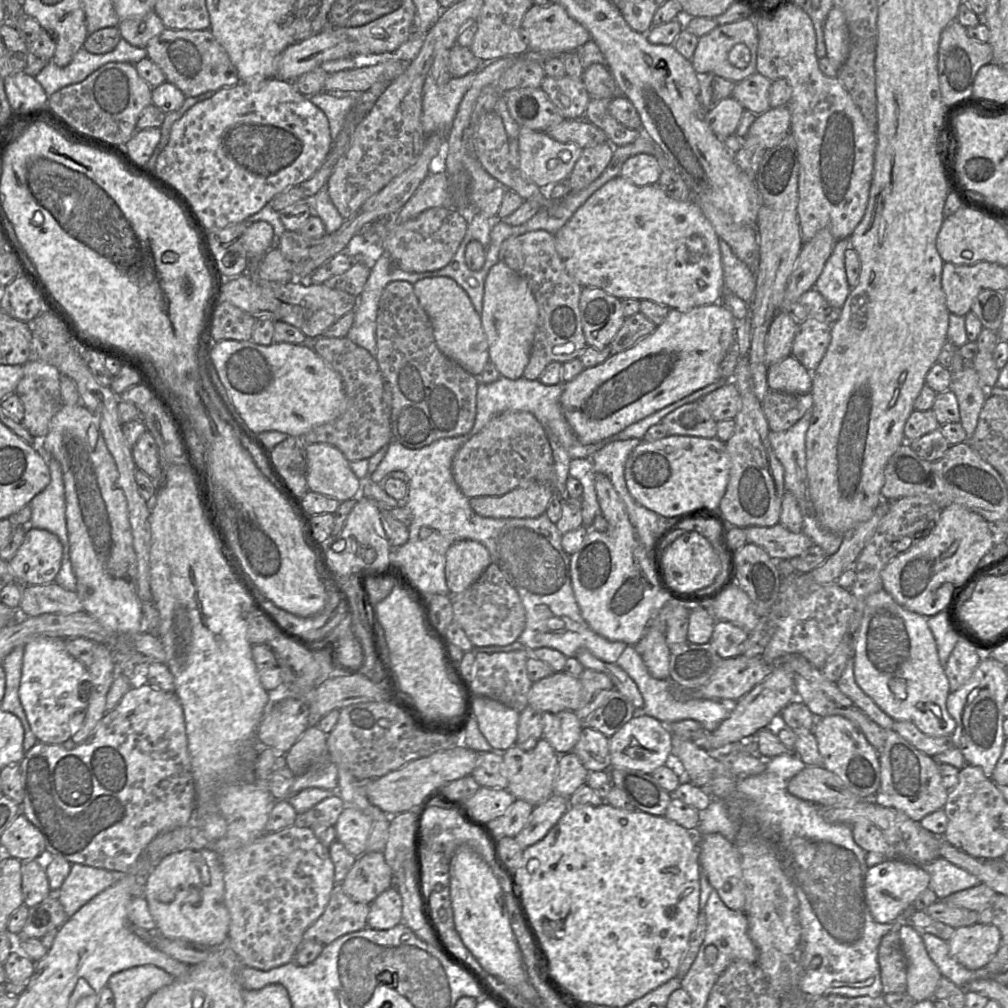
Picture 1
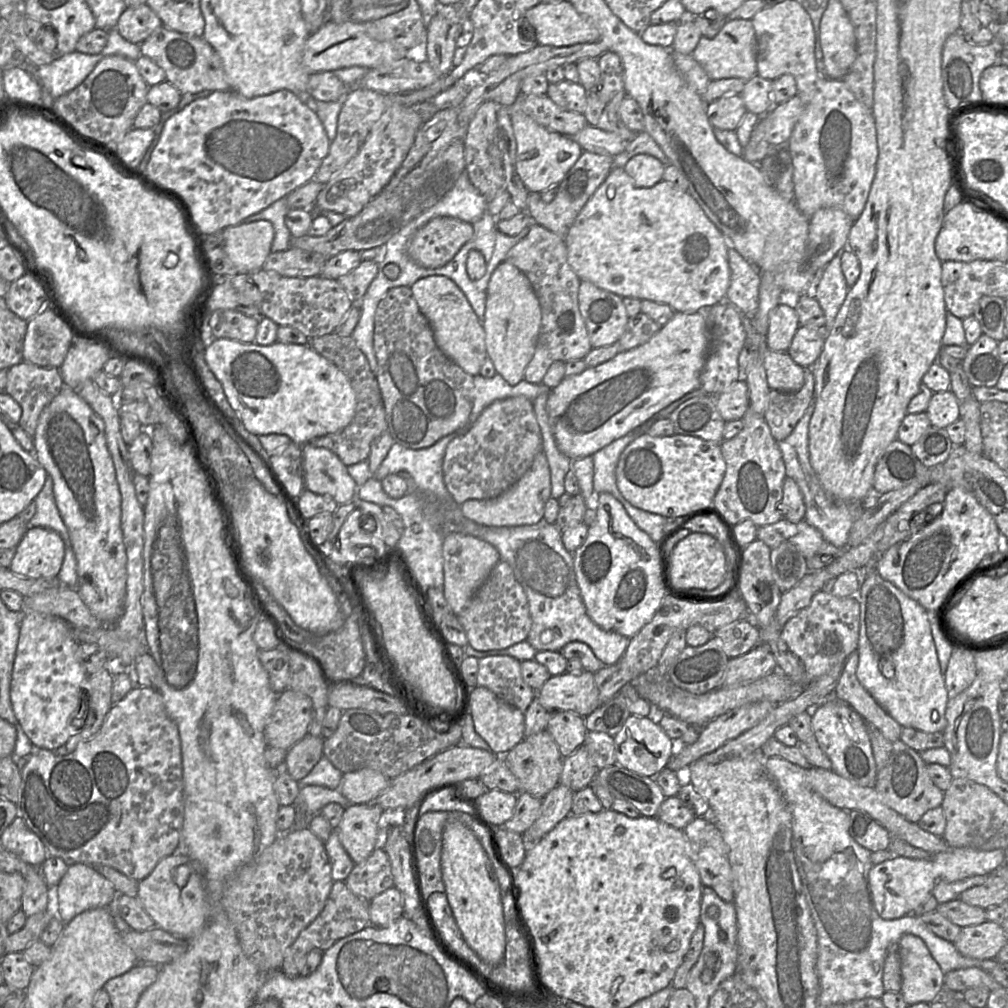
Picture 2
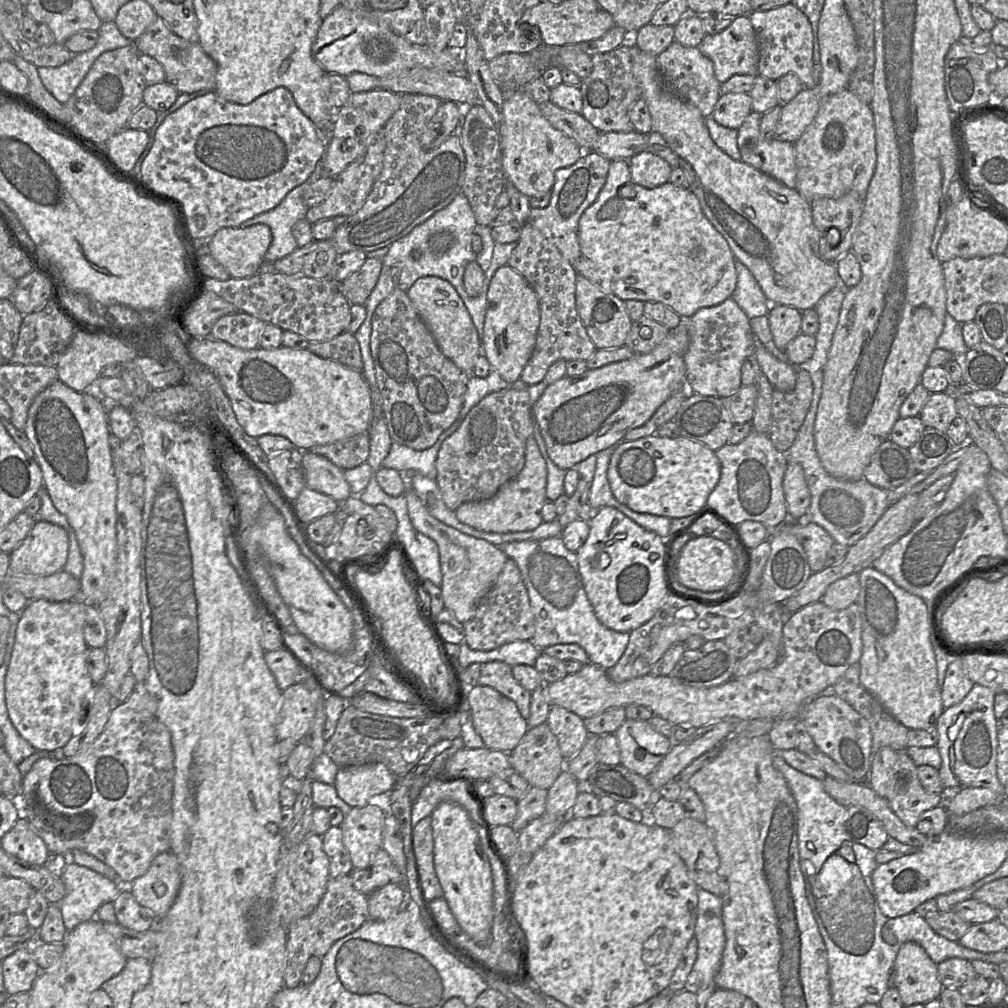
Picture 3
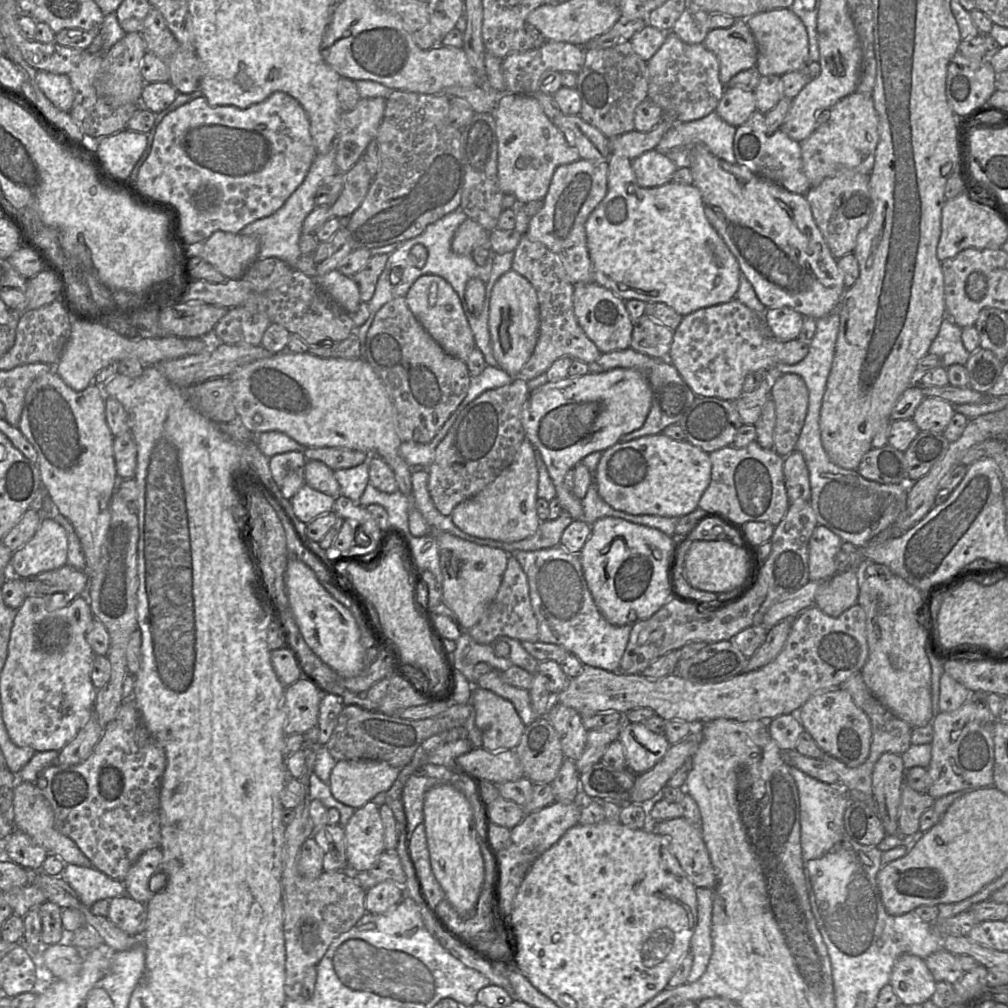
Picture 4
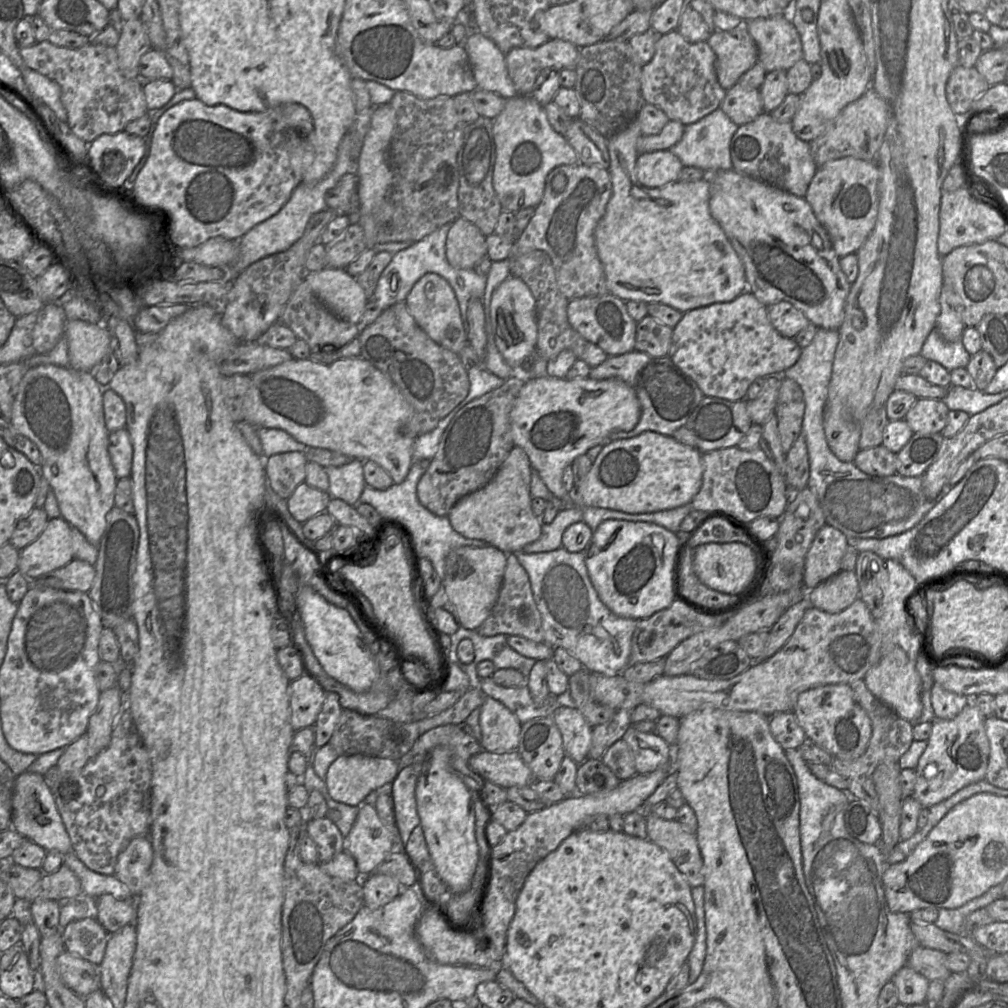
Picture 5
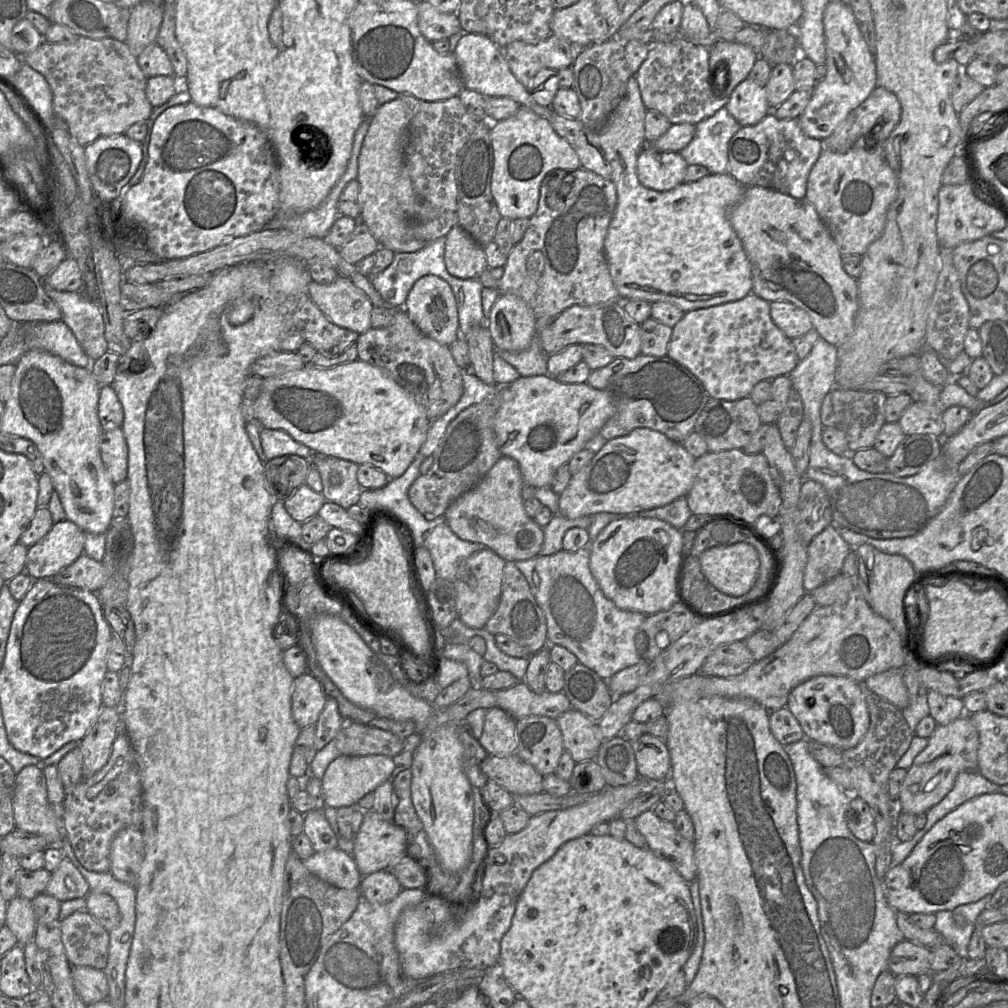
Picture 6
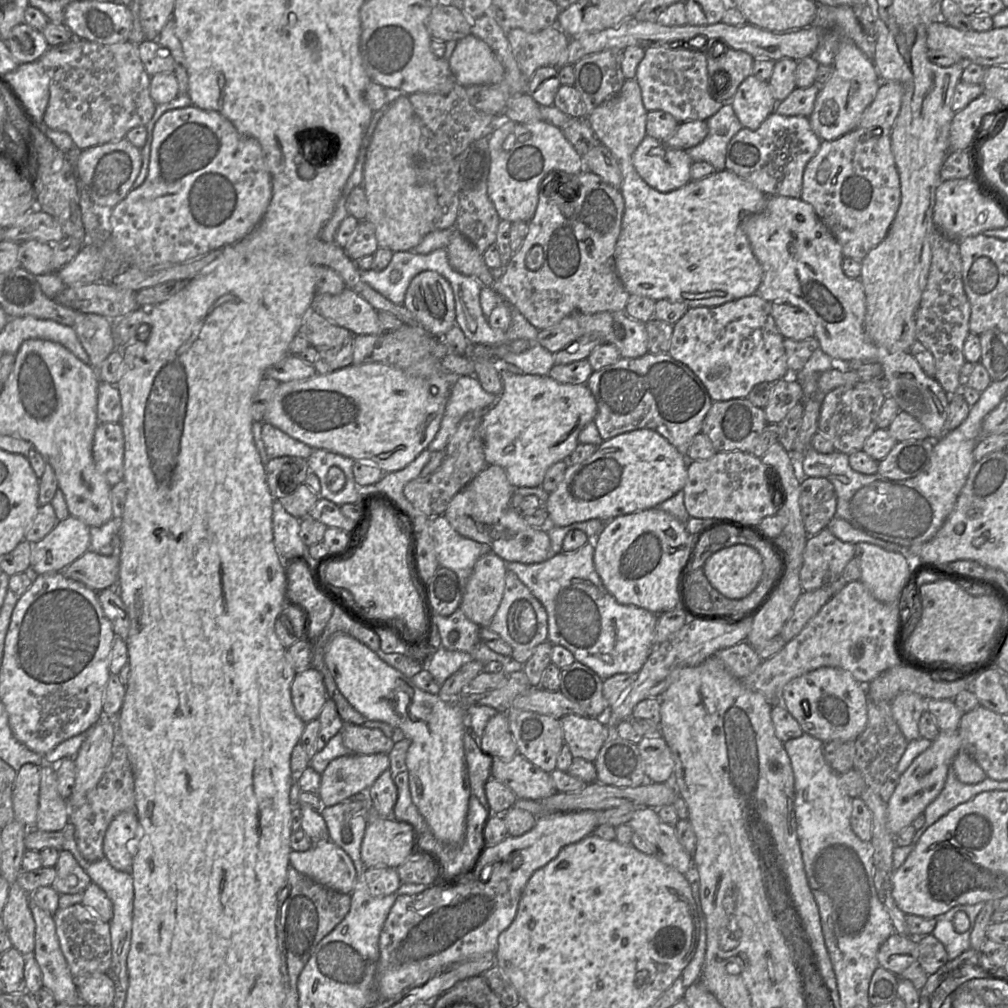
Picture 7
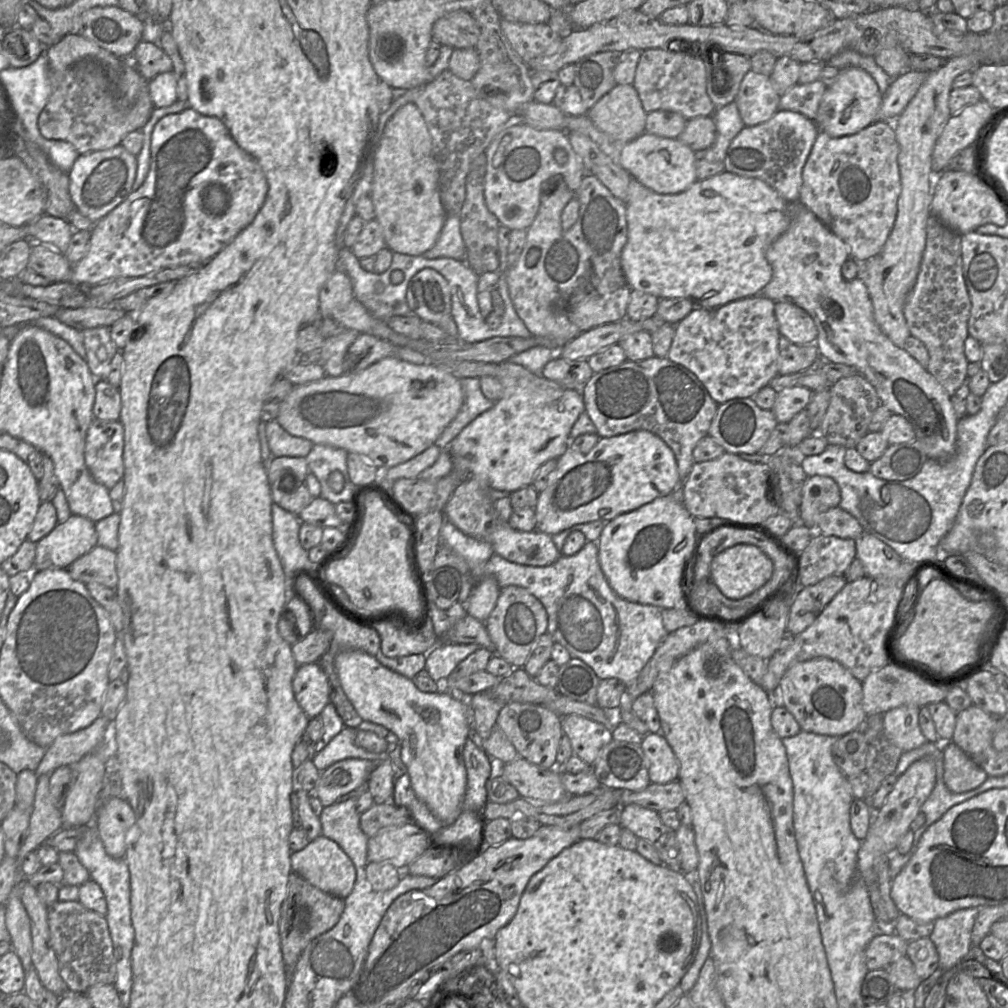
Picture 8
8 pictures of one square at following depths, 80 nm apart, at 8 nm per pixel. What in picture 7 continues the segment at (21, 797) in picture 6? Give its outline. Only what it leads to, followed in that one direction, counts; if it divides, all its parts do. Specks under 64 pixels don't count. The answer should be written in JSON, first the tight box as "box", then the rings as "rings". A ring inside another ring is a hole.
{"box":[13,763,41,830],"rings":[[[27,763],[17,772],[13,789],[13,809],[15,819],[24,824],[28,830],[35,829],[39,805],[41,766]]]}

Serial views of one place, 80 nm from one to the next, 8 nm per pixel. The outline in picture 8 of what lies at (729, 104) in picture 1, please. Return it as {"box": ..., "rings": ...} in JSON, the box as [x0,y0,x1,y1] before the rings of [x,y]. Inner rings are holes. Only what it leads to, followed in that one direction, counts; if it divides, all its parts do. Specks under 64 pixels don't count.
{"box":[734,70,780,127],"rings":[[[750,70],[734,101],[745,126],[752,127],[767,122],[779,111],[780,98],[770,76]]]}

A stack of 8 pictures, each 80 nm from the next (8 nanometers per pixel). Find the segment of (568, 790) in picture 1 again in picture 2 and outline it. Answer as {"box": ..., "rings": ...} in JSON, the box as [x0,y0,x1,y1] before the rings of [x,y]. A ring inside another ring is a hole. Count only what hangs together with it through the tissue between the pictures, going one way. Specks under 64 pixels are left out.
{"box":[560,745,598,792],"rings":[[[581,745],[573,754],[564,758],[560,783],[578,792],[591,786],[598,771],[588,750]]]}

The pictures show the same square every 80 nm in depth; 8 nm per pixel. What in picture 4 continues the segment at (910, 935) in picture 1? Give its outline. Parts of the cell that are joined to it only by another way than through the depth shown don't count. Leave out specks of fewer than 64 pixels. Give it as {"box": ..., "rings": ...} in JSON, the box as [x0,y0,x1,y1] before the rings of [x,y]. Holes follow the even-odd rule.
{"box":[889,953,936,1006],"rings":[[[909,953],[897,958],[889,982],[900,1002],[910,1006],[930,1000],[936,983],[924,959]]]}

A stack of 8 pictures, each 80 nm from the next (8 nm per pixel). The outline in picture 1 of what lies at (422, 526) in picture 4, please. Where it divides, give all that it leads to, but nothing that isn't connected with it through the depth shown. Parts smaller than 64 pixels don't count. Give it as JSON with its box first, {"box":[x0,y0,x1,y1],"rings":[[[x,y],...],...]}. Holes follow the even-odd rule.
{"box":[445,540,492,594],"rings":[[[474,540],[453,543],[446,552],[445,578],[449,594],[470,587],[492,563],[488,549]]]}

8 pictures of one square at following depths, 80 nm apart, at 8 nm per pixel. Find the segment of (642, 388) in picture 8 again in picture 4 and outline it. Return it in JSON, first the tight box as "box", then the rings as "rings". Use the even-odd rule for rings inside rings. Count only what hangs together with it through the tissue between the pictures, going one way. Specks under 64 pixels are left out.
{"box":[588,347,697,442],"rings":[[[630,347],[602,353],[596,361],[588,364],[588,366],[591,373],[601,373],[614,368],[635,369],[645,376],[651,386],[652,404],[644,424],[639,429],[623,435],[619,442],[627,442],[642,436],[660,434],[667,426],[677,424],[697,397],[668,359],[651,357]]]}

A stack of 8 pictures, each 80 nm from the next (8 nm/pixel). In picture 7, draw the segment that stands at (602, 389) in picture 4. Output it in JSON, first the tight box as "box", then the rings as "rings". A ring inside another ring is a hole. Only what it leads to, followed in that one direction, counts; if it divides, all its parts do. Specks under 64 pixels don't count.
{"box":[481,369,597,488],"rings":[[[500,369],[503,390],[497,401],[487,410],[481,424],[485,459],[489,465],[501,466],[514,488],[533,488],[542,485],[545,473],[550,466],[567,460],[575,450],[581,430],[597,414],[597,402],[585,384],[563,384],[548,375],[514,373]]]}

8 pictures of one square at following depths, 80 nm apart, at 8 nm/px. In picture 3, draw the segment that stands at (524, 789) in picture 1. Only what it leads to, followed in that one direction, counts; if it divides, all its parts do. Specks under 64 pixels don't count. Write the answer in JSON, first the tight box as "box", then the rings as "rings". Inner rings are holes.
{"box":[509,723,566,790],"rings":[[[547,723],[529,728],[509,757],[511,767],[531,787],[546,790],[557,780],[566,763],[558,740]]]}

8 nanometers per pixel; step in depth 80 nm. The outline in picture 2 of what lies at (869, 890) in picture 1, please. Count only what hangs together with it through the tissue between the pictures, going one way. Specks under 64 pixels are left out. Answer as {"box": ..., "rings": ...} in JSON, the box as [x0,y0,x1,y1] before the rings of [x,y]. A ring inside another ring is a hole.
{"box":[868,848,1006,920],"rings":[[[951,848],[931,854],[927,859],[895,856],[873,865],[868,874],[869,889],[874,907],[886,920],[897,919],[913,910],[932,892],[938,880],[955,882],[970,876],[989,874],[1005,863],[1006,850],[981,851],[972,848]]]}

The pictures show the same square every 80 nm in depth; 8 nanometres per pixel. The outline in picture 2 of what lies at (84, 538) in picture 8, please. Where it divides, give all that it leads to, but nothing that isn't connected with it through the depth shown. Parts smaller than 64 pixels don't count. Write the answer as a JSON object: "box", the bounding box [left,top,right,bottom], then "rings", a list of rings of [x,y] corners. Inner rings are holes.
{"box":[8,528,64,578],"rings":[[[28,528],[15,547],[8,569],[31,578],[57,578],[64,559],[64,542],[54,530]]]}

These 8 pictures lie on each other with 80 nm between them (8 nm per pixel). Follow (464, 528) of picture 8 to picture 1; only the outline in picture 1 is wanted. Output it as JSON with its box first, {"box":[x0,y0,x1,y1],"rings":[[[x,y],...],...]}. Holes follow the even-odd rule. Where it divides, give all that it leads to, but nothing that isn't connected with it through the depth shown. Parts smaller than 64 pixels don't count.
{"box":[470,483,553,518],"rings":[[[539,483],[518,487],[501,496],[470,498],[470,506],[487,518],[537,518],[546,512],[553,489]]]}

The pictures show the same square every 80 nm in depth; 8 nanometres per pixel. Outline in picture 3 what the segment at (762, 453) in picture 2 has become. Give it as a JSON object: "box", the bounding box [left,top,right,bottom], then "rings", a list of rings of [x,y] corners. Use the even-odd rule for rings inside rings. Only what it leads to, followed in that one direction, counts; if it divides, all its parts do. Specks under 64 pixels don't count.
{"box":[706,428,788,529],"rings":[[[752,428],[748,436],[738,444],[727,443],[715,454],[720,462],[720,479],[707,499],[706,507],[713,508],[734,524],[757,521],[768,529],[777,529],[788,521],[787,503],[783,491],[783,477],[787,468],[786,453],[775,448],[768,434]]]}

